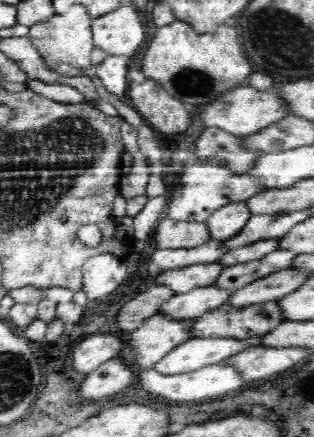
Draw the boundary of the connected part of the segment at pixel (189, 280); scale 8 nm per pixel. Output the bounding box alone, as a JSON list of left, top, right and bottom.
[155,261,226,295]

